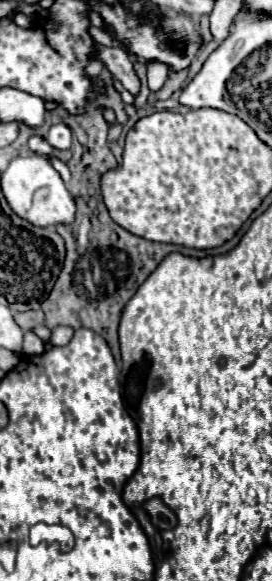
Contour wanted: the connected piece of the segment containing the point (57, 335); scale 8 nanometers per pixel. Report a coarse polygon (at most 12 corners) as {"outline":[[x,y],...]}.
{"outline":[[57,327],[51,333],[53,345],[67,345],[71,327]]}

